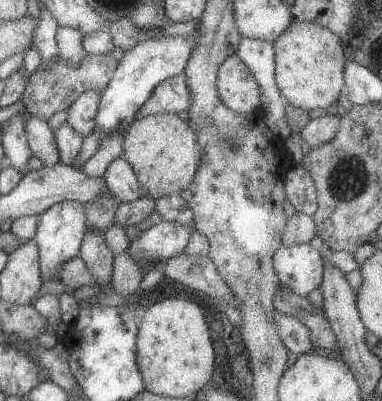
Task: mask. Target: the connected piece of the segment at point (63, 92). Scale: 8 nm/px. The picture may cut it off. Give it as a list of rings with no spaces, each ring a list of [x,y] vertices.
[[[111,52],[103,55],[85,53],[85,57],[75,67],[58,54],[51,65],[39,65],[27,76],[20,101],[28,114],[47,122],[47,118],[56,111],[67,110],[84,91],[96,91],[101,96],[116,65],[117,61]]]

